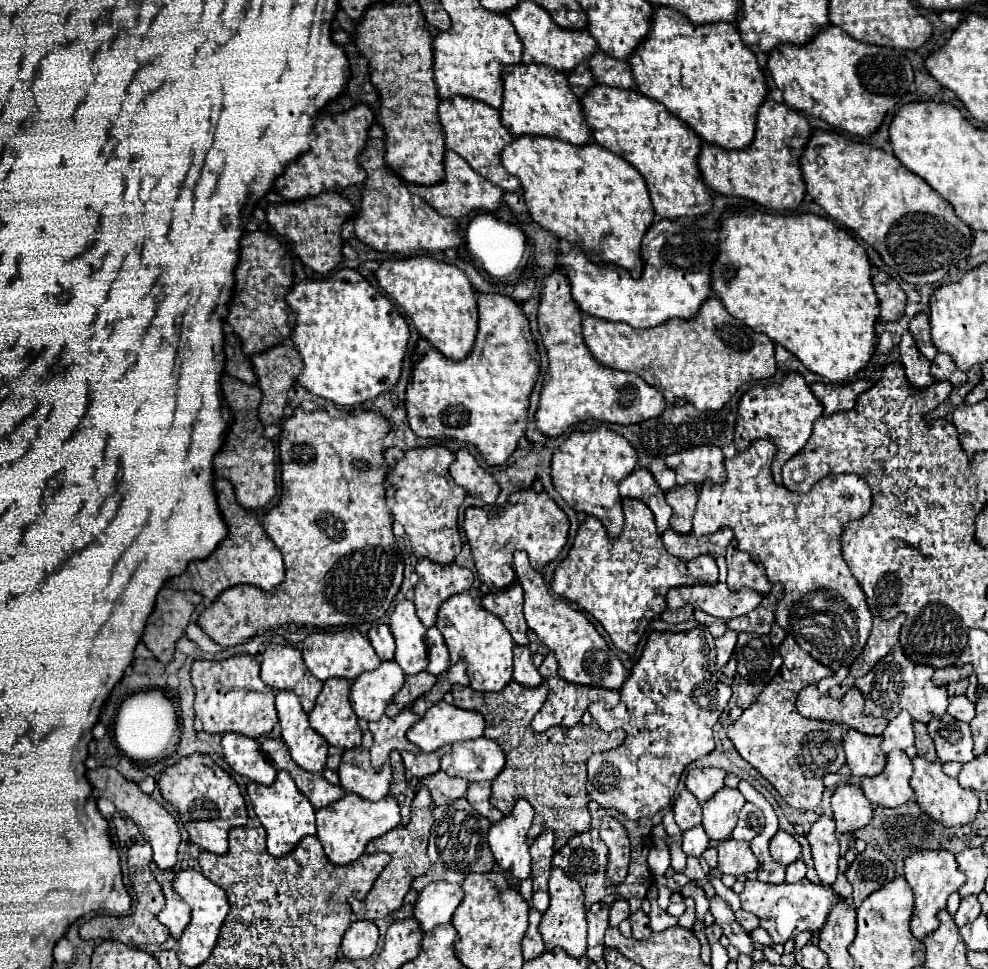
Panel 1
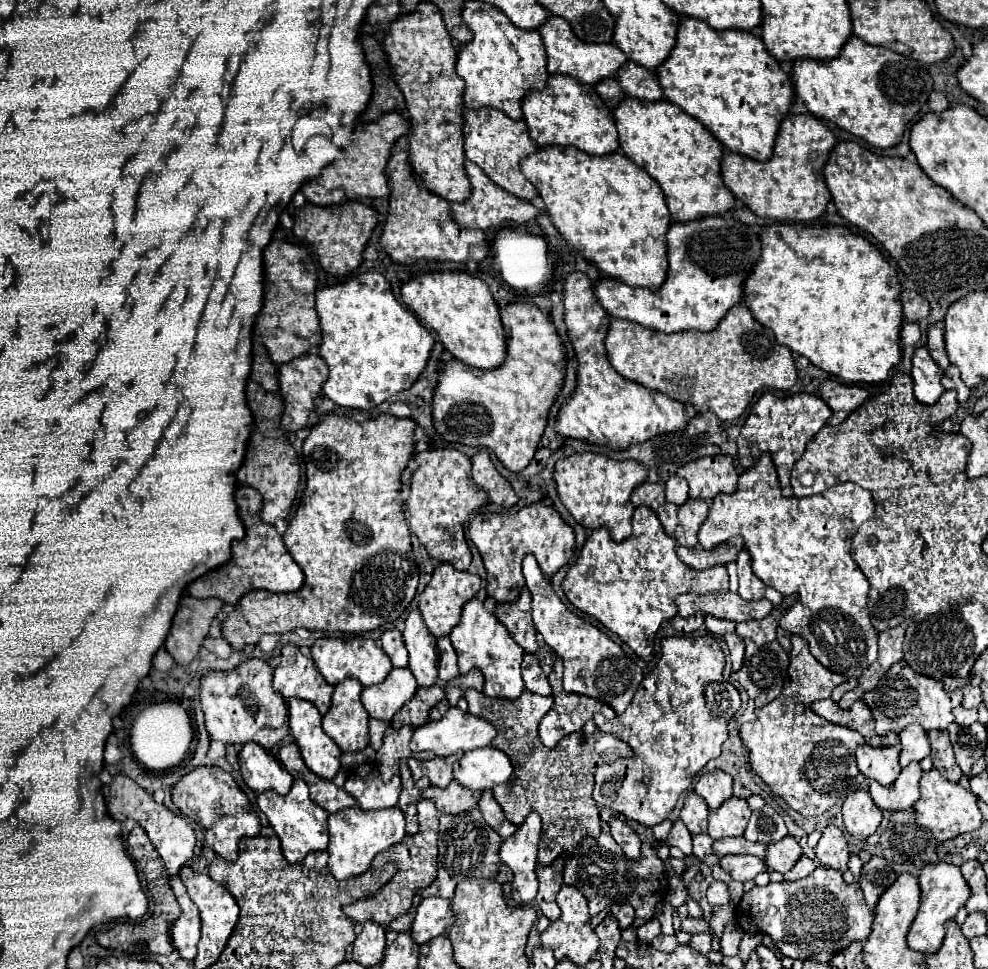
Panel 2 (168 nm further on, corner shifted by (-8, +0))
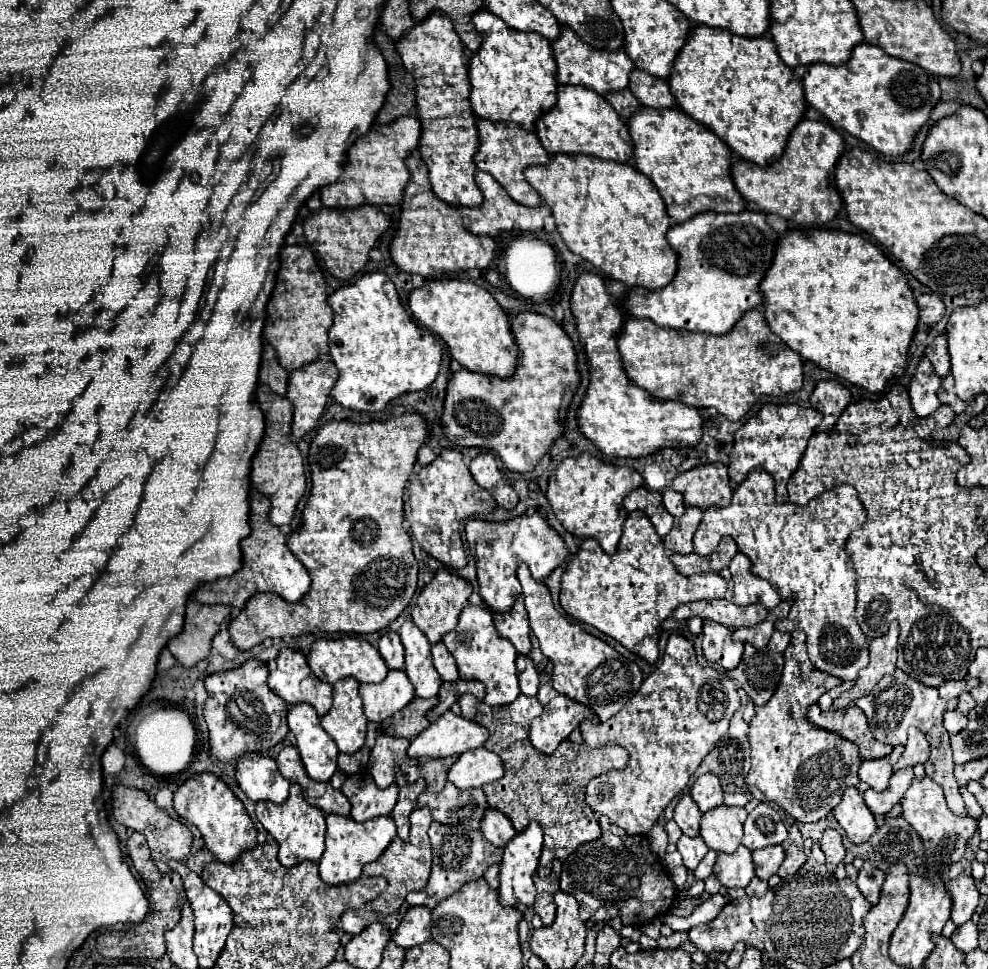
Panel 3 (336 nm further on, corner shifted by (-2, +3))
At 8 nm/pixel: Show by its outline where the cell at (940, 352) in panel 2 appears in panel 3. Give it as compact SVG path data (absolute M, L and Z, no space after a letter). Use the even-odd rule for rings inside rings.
M937 336L925 350L925 356L929 358L929 362L933 364L935 372L945 378L951 370L951 364L949 364L949 352L947 352L947 338L945 336Z

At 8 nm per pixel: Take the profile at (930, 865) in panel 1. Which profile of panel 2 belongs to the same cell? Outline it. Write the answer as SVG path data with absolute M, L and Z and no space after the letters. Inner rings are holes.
M927 863L927 867L923 867L919 875L919 885L921 885L921 907L909 929L907 943L915 951L933 953L945 937L945 921L957 915L959 907L963 907L965 901L969 899L971 889L967 887L967 881L963 879L959 867L953 863Z

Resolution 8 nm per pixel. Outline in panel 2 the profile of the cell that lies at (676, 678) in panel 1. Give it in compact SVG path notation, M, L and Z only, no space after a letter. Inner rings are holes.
M713 635L661 639L661 659L635 691L635 697L629 703L627 711L611 721L605 719L601 713L593 715L595 725L603 733L615 733L633 749L633 757L615 759L613 763L597 769L593 799L599 809L609 807L617 813L623 813L627 819L635 819L649 827L667 819L679 795L689 789L695 773L709 759L715 759L719 755L721 745L727 739L727 721L737 713L741 705L739 691L723 679L723 667L725 657Z

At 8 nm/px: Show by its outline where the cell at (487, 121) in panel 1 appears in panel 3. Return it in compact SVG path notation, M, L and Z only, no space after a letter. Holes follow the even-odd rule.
M477 120L477 128L479 128L479 152L475 156L475 164L479 170L489 172L507 192L509 196L523 204L523 206L539 206L541 204L541 196L535 188L529 186L529 182L523 176L523 170L529 166L537 166L537 164L547 164L549 162L549 154L545 152L545 148L541 146L539 138L535 132L527 132L523 130L519 124L513 122L491 122L491 120Z

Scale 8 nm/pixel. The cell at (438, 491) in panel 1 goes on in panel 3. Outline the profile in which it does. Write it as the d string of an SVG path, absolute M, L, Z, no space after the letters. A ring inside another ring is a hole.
M451 448L443 450L431 464L423 466L421 472L417 474L417 484L413 486L417 486L409 488L409 504L411 504L409 524L413 536L429 556L437 558L447 568L453 570L463 568L467 564L467 556L463 552L459 524L465 518L493 512L497 506L493 496L473 480L463 460L463 454Z

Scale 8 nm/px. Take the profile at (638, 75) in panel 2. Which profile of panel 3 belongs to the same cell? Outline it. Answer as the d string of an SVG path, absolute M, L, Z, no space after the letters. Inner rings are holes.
M633 70L629 90L651 108L677 108L675 96L669 90L667 80L659 80L643 70Z

